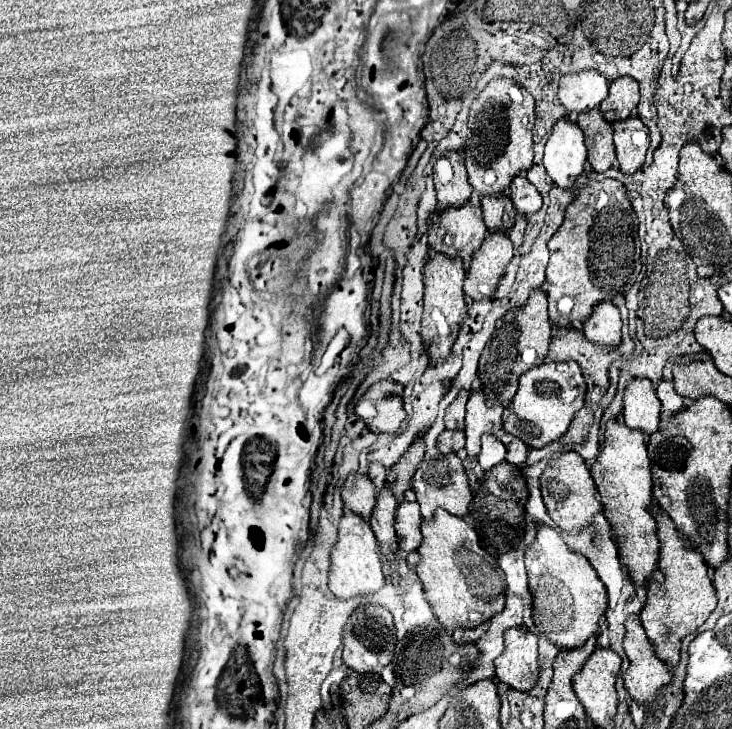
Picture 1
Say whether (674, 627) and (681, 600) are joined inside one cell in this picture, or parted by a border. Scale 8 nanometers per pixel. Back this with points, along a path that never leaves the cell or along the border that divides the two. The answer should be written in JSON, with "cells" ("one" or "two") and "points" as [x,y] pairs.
{"cells":"one","points":[[677,613]]}

